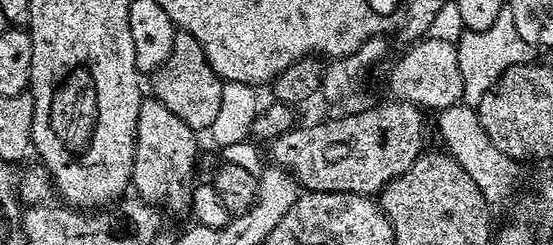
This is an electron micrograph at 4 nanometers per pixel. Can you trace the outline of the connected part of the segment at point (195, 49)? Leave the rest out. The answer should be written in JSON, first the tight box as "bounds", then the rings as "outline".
{"bounds":[152,30,223,132],"outline":[[[178,30],[175,37],[175,45],[171,45],[171,57],[159,65],[157,71],[152,72],[153,91],[152,98],[159,100],[179,121],[183,121],[192,131],[204,132],[215,121],[219,114],[219,104],[223,98],[221,84],[223,80],[217,76],[215,69],[207,61],[203,53],[203,45],[191,37],[191,33]]]}

